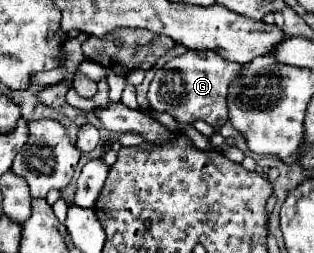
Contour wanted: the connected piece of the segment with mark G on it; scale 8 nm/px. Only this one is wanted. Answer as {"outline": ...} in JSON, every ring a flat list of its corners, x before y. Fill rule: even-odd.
{"outline":[[192,51,174,57,162,69,156,69,154,79,148,89,150,109,156,113,170,113,180,123,194,123,198,119,214,125,216,129,228,121,228,87,232,81,240,79,242,63,226,61,214,51]]}

